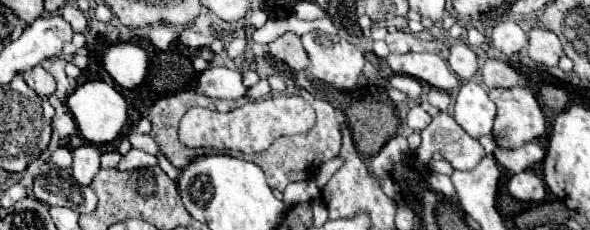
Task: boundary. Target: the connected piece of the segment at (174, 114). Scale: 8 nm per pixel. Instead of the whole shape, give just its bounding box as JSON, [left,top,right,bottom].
[146,90,212,170]

